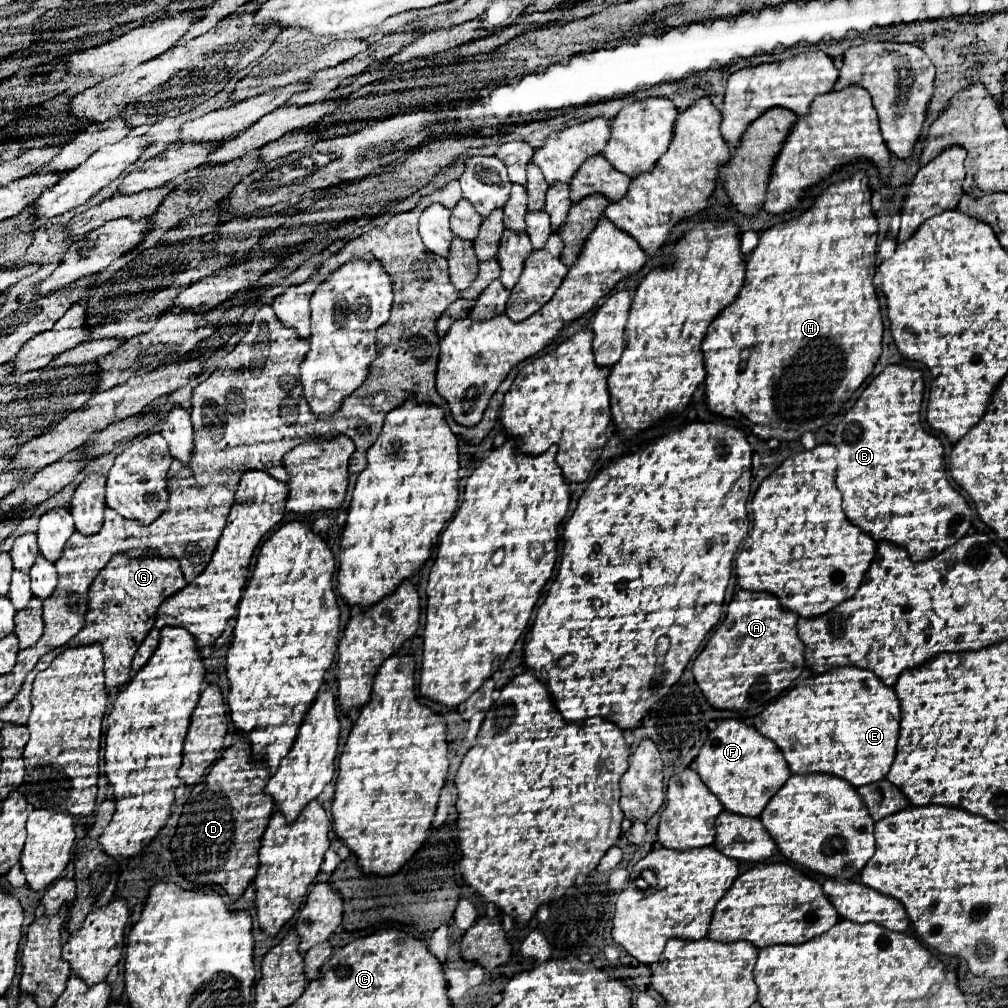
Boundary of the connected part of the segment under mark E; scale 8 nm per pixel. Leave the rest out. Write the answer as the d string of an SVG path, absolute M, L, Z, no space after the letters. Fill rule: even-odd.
M835 667L823 675L815 675L769 703L753 721L761 735L769 737L781 749L793 775L797 773L829 773L849 781L853 787L875 783L885 779L899 735L901 709L893 687L881 683L881 679L869 669L859 667Z

